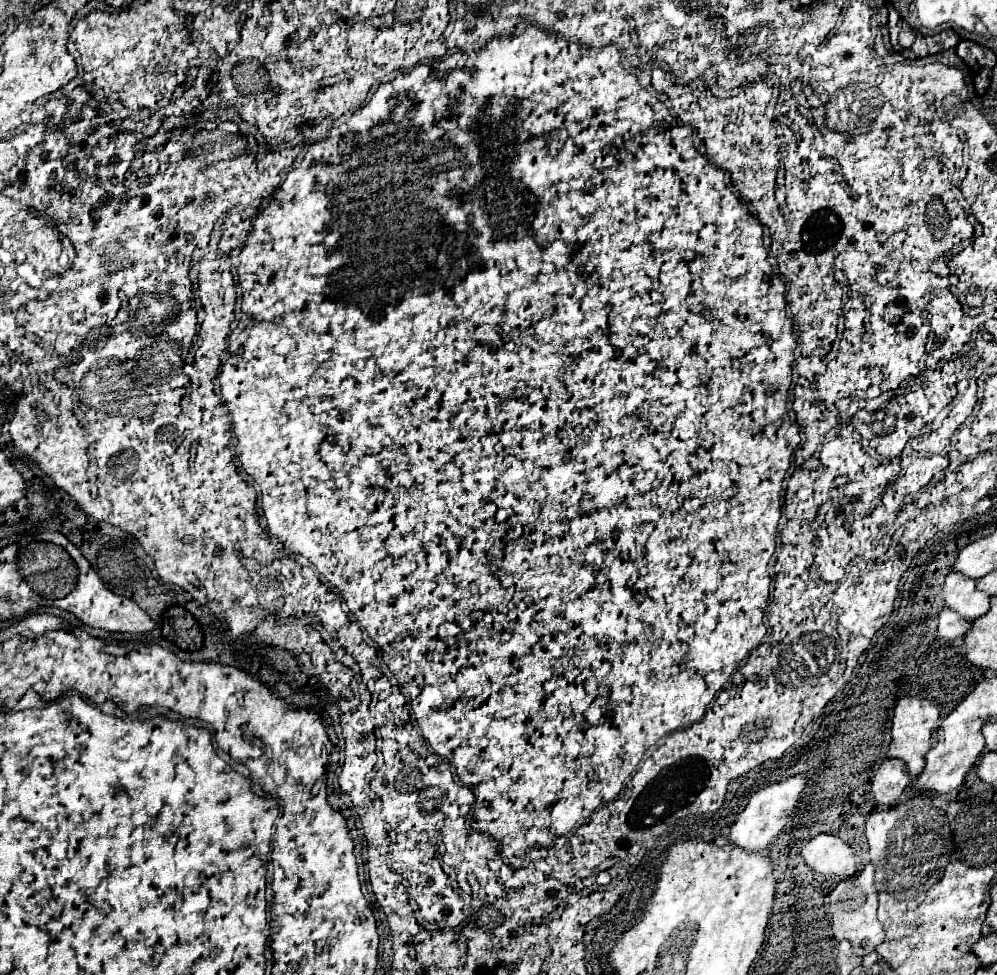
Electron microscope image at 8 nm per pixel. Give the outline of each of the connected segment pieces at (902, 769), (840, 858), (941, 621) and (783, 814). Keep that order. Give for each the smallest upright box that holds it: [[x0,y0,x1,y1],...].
[[872,758,910,806],[802,834,856,880],[936,608,970,640],[728,776,810,852]]

